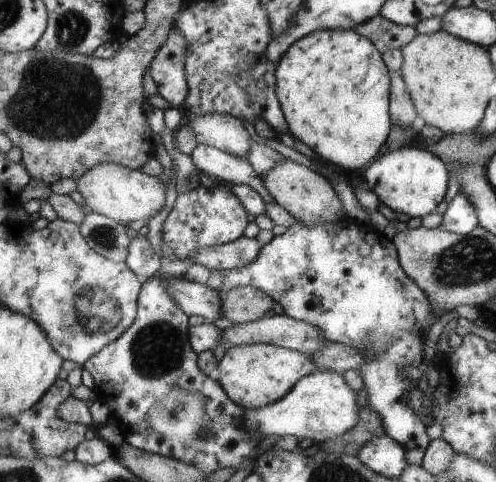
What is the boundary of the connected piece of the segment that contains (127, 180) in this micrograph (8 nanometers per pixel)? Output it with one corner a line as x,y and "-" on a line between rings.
105,162
93,166
87,174
83,174
77,180
77,184
77,190
83,194
85,204
91,208
93,213
105,215
123,224
134,220
149,221
155,218
167,200
167,190
161,178
147,176
139,170
116,163

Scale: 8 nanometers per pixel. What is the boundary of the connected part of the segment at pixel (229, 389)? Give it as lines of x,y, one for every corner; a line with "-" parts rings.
266,343
230,347
220,360
218,379
229,398
244,409
263,408
284,398
301,378
319,371
317,364
297,350

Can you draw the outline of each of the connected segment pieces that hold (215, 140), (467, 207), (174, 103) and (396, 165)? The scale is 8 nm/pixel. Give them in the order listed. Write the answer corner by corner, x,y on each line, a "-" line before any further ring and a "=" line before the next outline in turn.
229,114
191,115
187,119
195,132
198,144
208,145
235,156
248,158
251,154
253,138
239,118
=
463,190
448,203
443,219
442,230
461,235
470,234
480,226
477,208
=
175,20
167,42
157,52
149,68
149,74
157,84
159,95
175,109
186,102
191,90
187,75
188,46
189,42
185,34
177,28
=
401,147
385,152
377,158
362,177
368,187
379,196
379,199
397,214
405,214
410,218
423,218
434,212
443,202
451,175
450,167
432,152
418,147

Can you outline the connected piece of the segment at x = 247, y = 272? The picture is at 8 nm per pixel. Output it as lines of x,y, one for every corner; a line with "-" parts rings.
349,218
337,220
333,224
321,222
319,226
307,226
305,222
299,222
291,226
285,234
275,236
261,250
259,258
244,268
210,270
207,266
192,264
188,265
184,276
190,282
203,284
217,291
246,285
263,290
281,305
285,315
321,328
329,343
345,344
361,350
365,360
359,368
359,374
367,392
369,406
381,416
385,435
405,448
408,463
421,465
424,462
426,451
432,442
428,434
429,426
425,426
415,410
409,406
406,394
416,387
416,380
408,379
403,372
405,367
423,364
427,333
430,326
443,314
437,314
437,310
433,310
429,294
404,270
393,239
370,224
362,224

